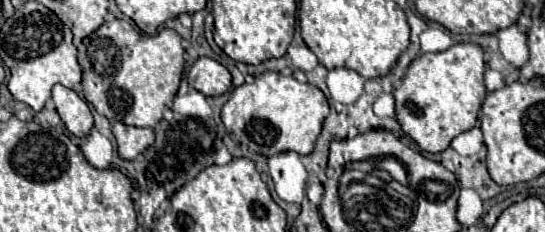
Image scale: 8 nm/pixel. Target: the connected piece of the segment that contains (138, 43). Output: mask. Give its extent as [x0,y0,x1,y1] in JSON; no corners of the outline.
[78,19,184,127]

